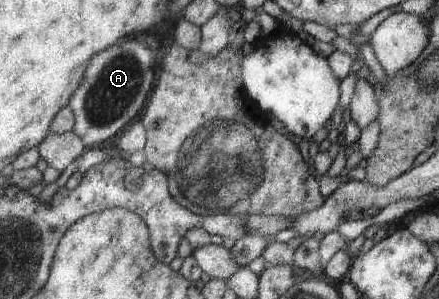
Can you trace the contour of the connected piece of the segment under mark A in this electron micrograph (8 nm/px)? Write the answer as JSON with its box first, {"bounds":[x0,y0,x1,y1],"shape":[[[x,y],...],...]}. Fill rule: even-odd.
{"bounds":[69,40,159,147],"shape":[[[126,40],[110,48],[110,52],[94,56],[94,64],[90,64],[90,76],[84,78],[69,104],[77,118],[73,130],[82,137],[86,147],[96,147],[116,136],[116,132],[142,110],[159,68],[159,61],[152,58],[152,53],[145,44]]]}

